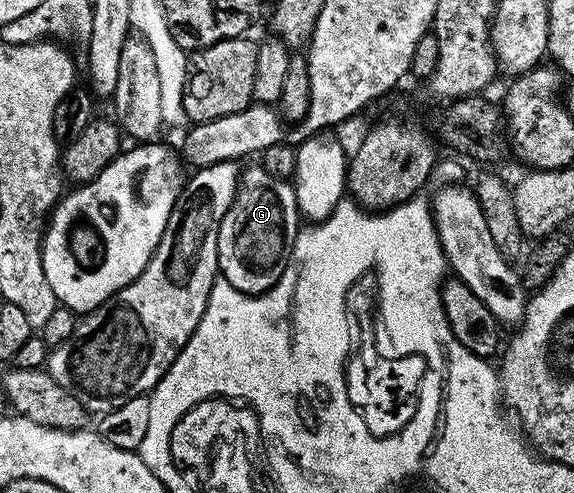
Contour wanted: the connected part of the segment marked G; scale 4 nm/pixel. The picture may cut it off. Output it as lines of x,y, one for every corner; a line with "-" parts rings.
254,167
240,174
237,194
223,215
217,244
217,267
220,276
235,291
265,293
289,266
289,256
299,232
297,196
289,181
271,175
266,169

